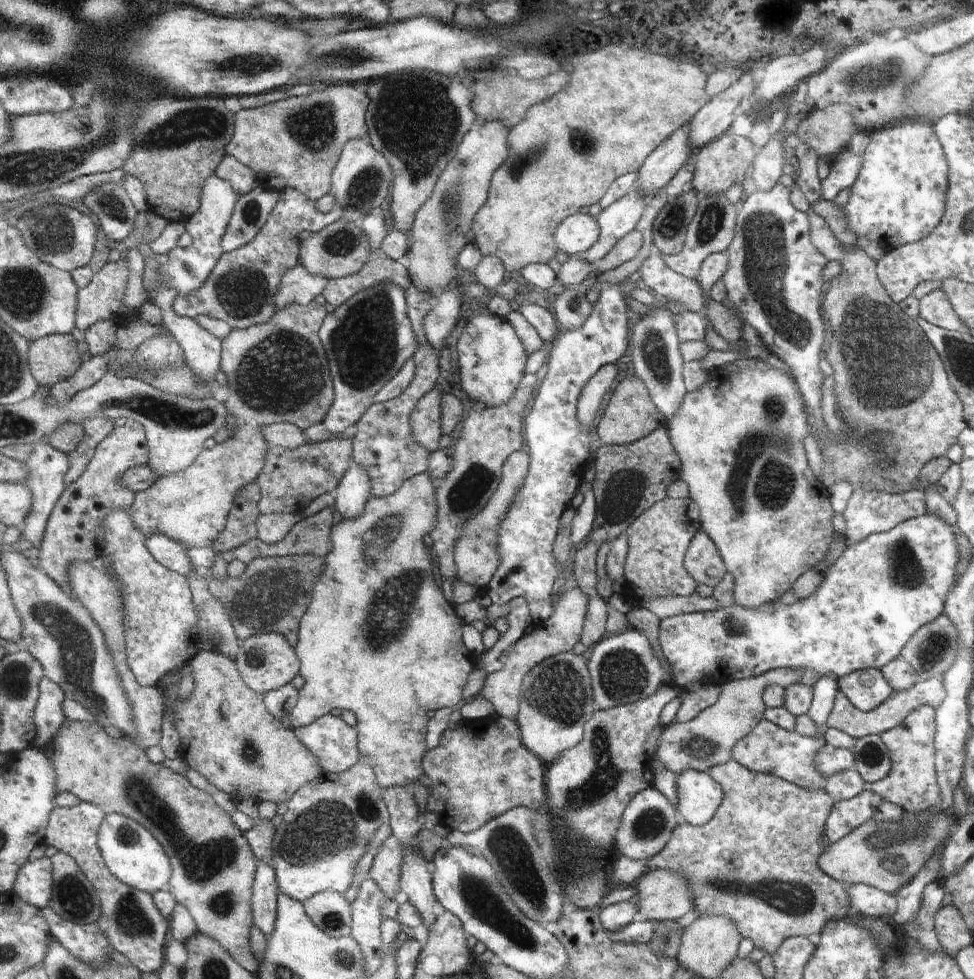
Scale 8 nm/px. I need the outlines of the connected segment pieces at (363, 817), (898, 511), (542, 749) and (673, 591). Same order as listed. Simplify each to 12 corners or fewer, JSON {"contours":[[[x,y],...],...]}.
{"contours":[[[373,771],[321,774],[288,801],[271,868],[301,904],[343,894],[390,822]],[[856,486],[842,514],[847,546],[927,513],[922,490]],[[537,663],[519,691],[523,746],[554,762],[598,711],[590,664]],[[667,497],[626,527],[626,583],[691,596],[700,530],[690,498]]]}

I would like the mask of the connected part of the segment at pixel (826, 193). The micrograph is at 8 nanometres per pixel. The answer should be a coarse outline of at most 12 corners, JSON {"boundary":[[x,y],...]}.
{"boundary":[[850,152],[829,164],[821,182],[823,200],[834,201],[851,188],[863,167],[860,154]]}

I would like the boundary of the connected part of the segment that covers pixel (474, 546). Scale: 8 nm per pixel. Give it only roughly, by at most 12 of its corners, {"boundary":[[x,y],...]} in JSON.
{"boundary":[[522,449],[503,463],[487,505],[465,522],[455,576],[486,593],[501,566],[499,527],[525,482]]}

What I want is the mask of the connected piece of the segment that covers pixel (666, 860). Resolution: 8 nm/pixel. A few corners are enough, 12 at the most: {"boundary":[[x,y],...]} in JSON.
{"boundary":[[707,772],[724,802],[606,894],[689,876],[695,916],[728,915],[772,955],[852,914],[820,866],[835,801],[751,772]]}

